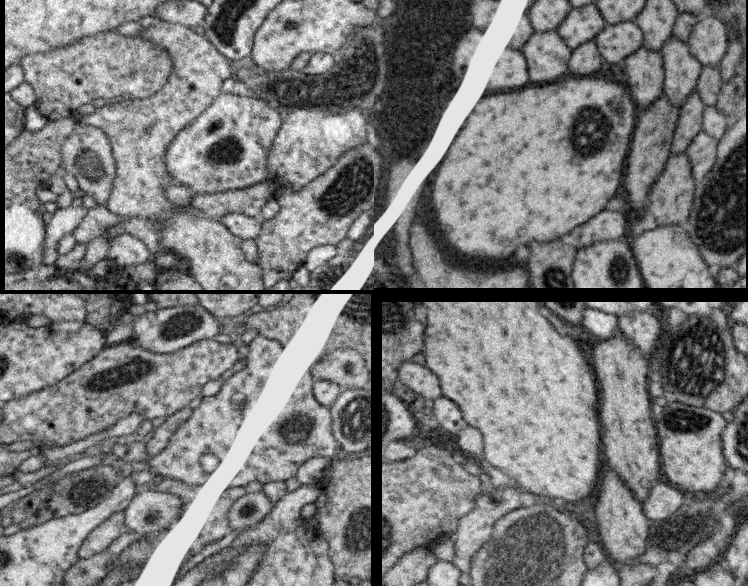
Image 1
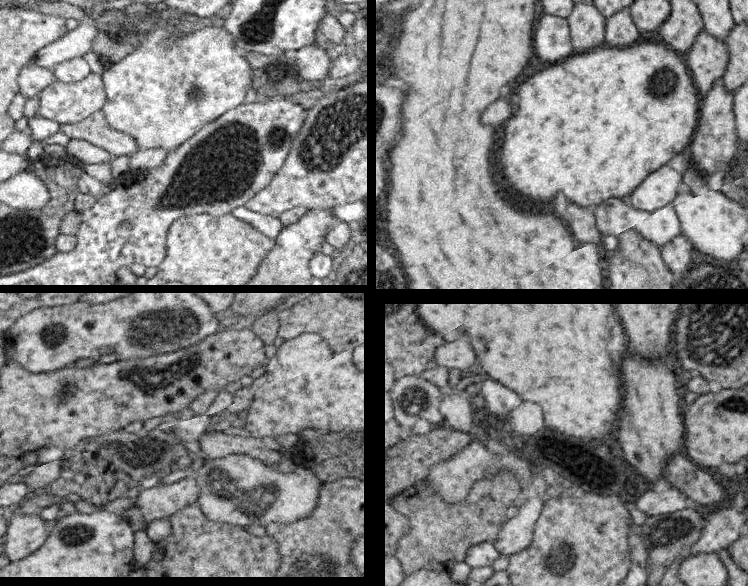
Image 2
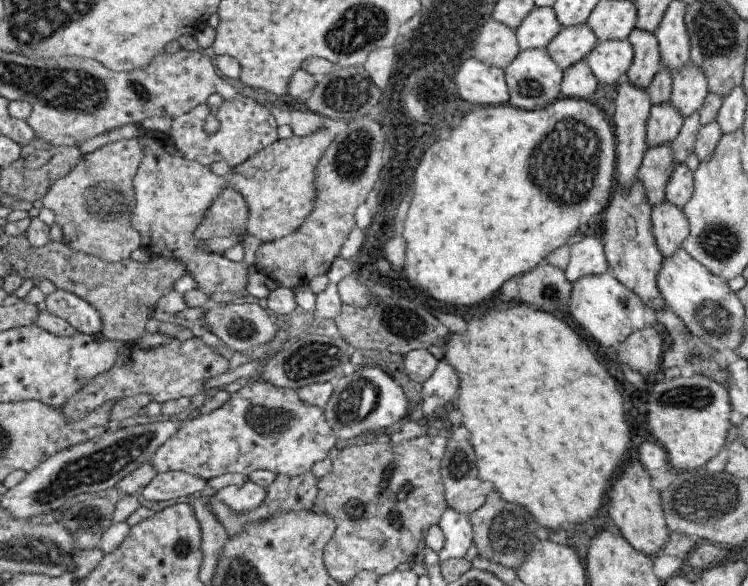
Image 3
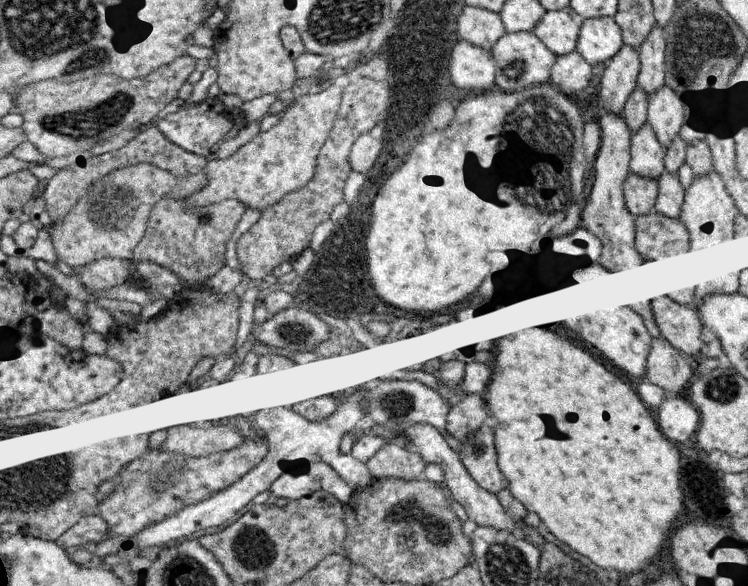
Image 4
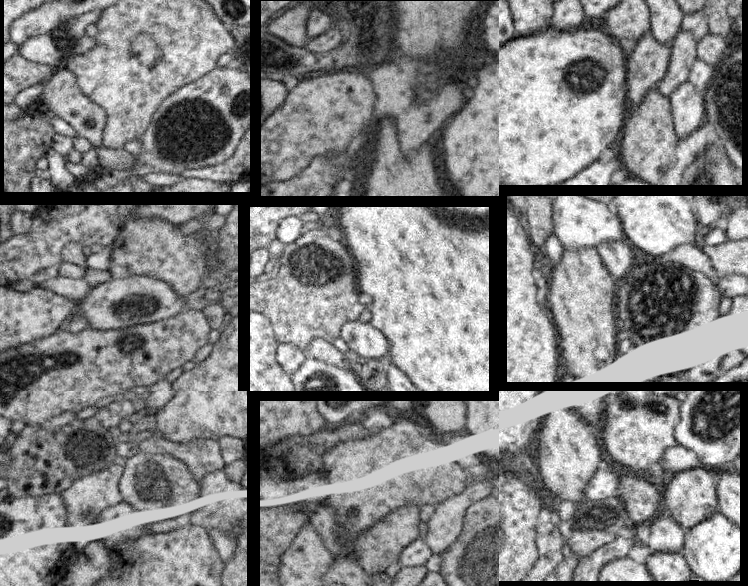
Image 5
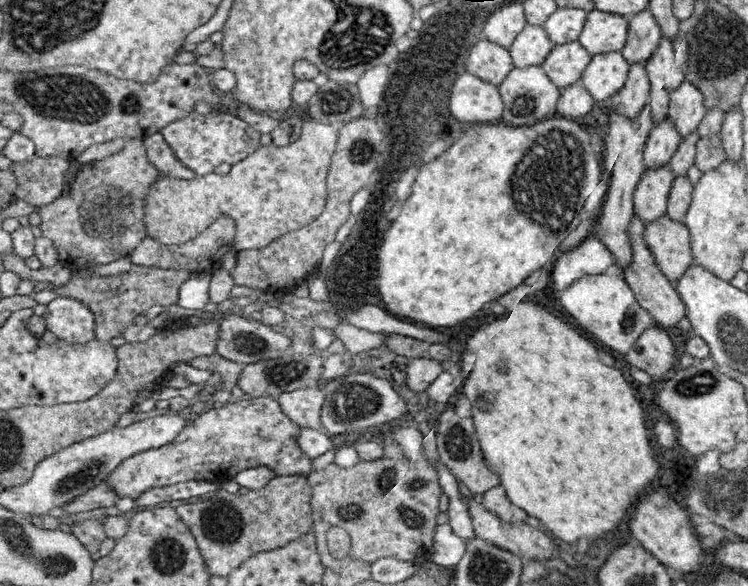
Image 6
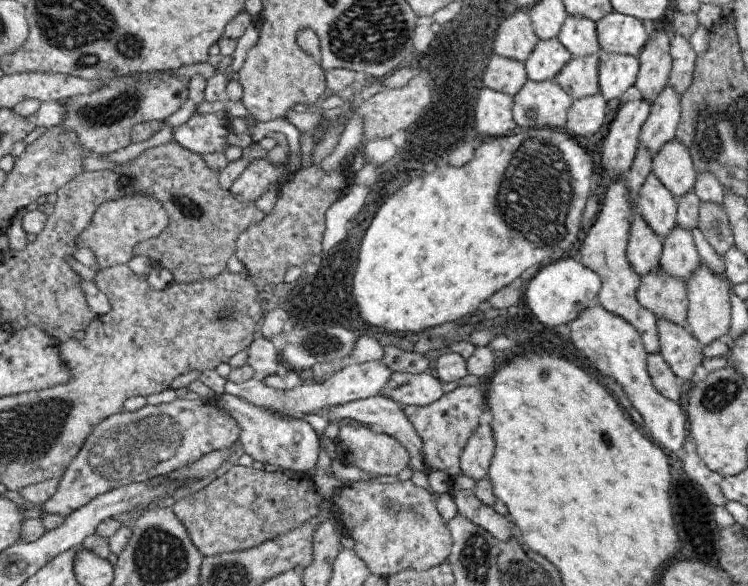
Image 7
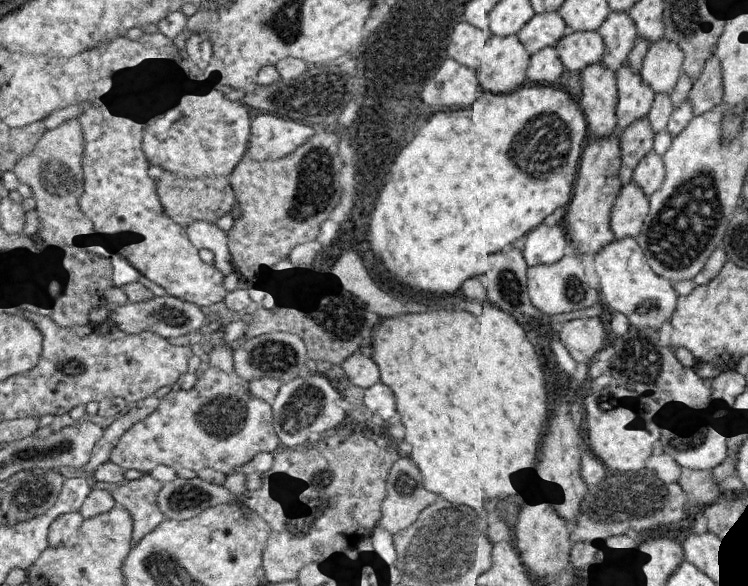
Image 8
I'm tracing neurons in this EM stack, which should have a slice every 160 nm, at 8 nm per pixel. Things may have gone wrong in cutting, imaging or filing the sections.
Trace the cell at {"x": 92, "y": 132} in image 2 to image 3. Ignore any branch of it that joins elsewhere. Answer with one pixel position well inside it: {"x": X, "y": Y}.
{"x": 94, "y": 204}

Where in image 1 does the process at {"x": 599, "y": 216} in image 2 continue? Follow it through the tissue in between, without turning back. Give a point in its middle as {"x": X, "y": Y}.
{"x": 606, "y": 270}

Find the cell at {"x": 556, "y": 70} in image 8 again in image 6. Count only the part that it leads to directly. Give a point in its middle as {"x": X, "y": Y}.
{"x": 574, "y": 102}

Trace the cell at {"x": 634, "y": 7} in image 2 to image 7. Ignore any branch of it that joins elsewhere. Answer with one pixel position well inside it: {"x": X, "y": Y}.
{"x": 616, "y": 74}

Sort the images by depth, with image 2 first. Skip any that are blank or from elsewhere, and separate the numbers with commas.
2, 5, 1, 8, 3, 6, 4, 7

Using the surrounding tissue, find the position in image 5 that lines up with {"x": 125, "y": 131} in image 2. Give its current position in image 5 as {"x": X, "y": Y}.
{"x": 89, "y": 105}

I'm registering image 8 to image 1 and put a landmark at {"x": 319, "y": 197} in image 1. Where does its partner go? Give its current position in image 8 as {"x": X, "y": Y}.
{"x": 279, "y": 203}

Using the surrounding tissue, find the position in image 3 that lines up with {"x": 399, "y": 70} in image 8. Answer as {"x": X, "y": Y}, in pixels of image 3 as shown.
{"x": 433, "y": 64}

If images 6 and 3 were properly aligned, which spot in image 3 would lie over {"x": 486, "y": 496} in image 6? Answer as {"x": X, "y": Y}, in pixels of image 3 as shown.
{"x": 481, "y": 505}

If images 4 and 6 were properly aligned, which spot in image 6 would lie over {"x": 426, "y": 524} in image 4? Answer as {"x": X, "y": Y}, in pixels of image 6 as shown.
{"x": 405, "y": 504}

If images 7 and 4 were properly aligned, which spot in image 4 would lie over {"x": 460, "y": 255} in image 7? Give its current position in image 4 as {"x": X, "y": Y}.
{"x": 459, "y": 237}

